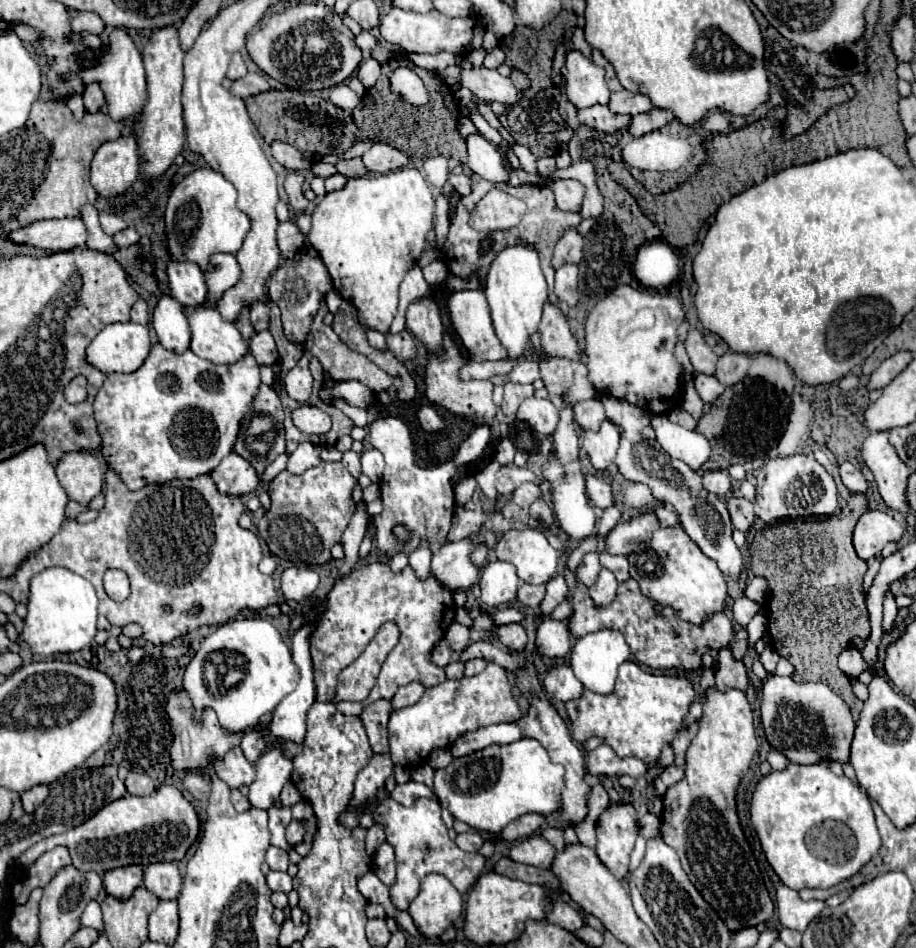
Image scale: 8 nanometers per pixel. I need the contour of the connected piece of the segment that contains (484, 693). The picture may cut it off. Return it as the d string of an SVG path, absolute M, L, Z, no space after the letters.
M489 662L481 674L461 680L445 680L439 686L427 688L417 704L393 712L389 718L391 756L395 764L415 768L423 764L435 748L451 746L457 736L469 730L495 722L517 722L521 716L523 710L511 694L511 686L507 686L505 670Z

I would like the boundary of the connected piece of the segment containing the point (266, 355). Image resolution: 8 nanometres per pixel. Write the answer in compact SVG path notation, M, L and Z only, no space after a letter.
M261 330L253 336L251 352L253 352L257 364L275 364L277 348L275 348L275 340L269 330Z

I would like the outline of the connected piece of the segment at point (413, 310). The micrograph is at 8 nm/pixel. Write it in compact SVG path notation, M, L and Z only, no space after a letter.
M419 298L407 306L407 326L427 350L441 350L441 338L446 330L433 298Z

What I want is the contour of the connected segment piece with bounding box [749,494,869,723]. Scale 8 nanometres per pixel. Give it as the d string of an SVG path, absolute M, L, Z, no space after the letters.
M853 494L839 516L829 516L827 520L779 522L757 532L749 546L753 574L767 578L771 586L767 618L769 618L773 648L795 666L793 680L797 682L815 680L831 686L849 704L855 723L859 720L864 702L857 700L855 694L851 692L849 676L837 668L837 656L843 648L849 646L853 636L861 636L861 638L869 636L869 620L865 616L865 602L863 602L863 576L867 564L855 554L855 548L851 544L853 528L865 510L867 510L867 498L863 494Z

